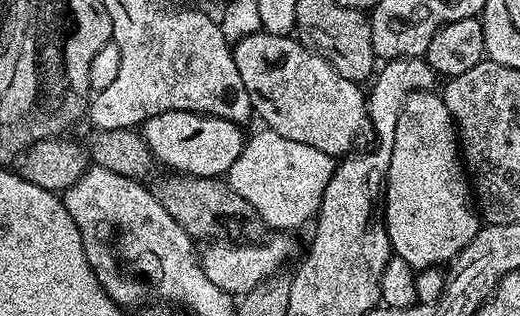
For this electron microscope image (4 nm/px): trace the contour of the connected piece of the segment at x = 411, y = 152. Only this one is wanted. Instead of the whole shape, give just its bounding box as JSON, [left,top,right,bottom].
[384,91,480,269]

